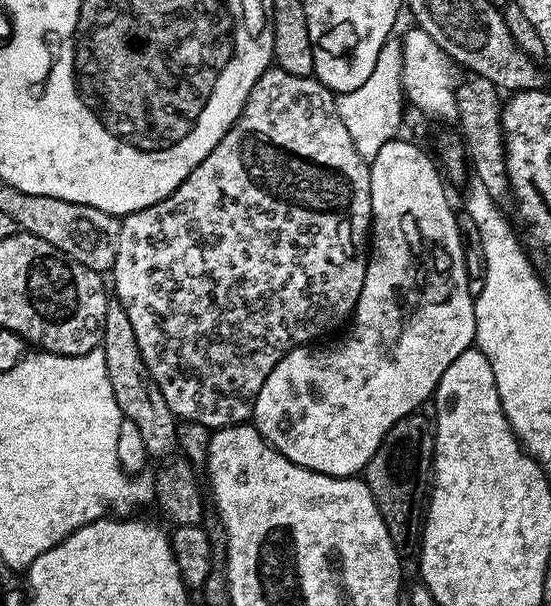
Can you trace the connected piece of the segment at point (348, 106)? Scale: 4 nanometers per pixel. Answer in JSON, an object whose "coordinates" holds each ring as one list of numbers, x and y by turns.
{"coordinates":[[389,37,378,53,378,61,374,61,374,69,370,77,358,85,353,91,341,91,335,96,336,112,342,117,342,125,346,125,346,133,350,133,350,141,354,141,354,149,365,161,378,157,378,149,401,134,406,110,404,86,402,83,402,49,401,40]]}

